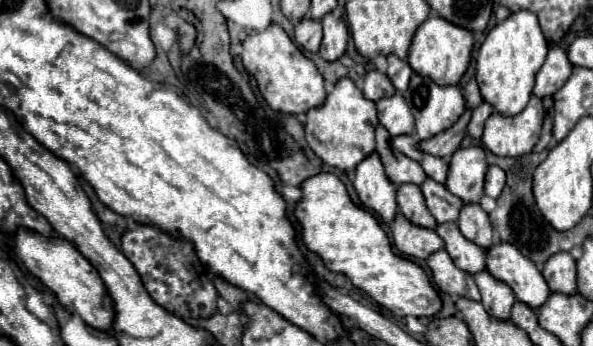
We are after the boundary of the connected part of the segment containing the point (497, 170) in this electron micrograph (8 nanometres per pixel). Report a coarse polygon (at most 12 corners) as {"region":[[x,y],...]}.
{"region":[[491,165],[485,195],[497,199],[505,187],[505,171]]}

